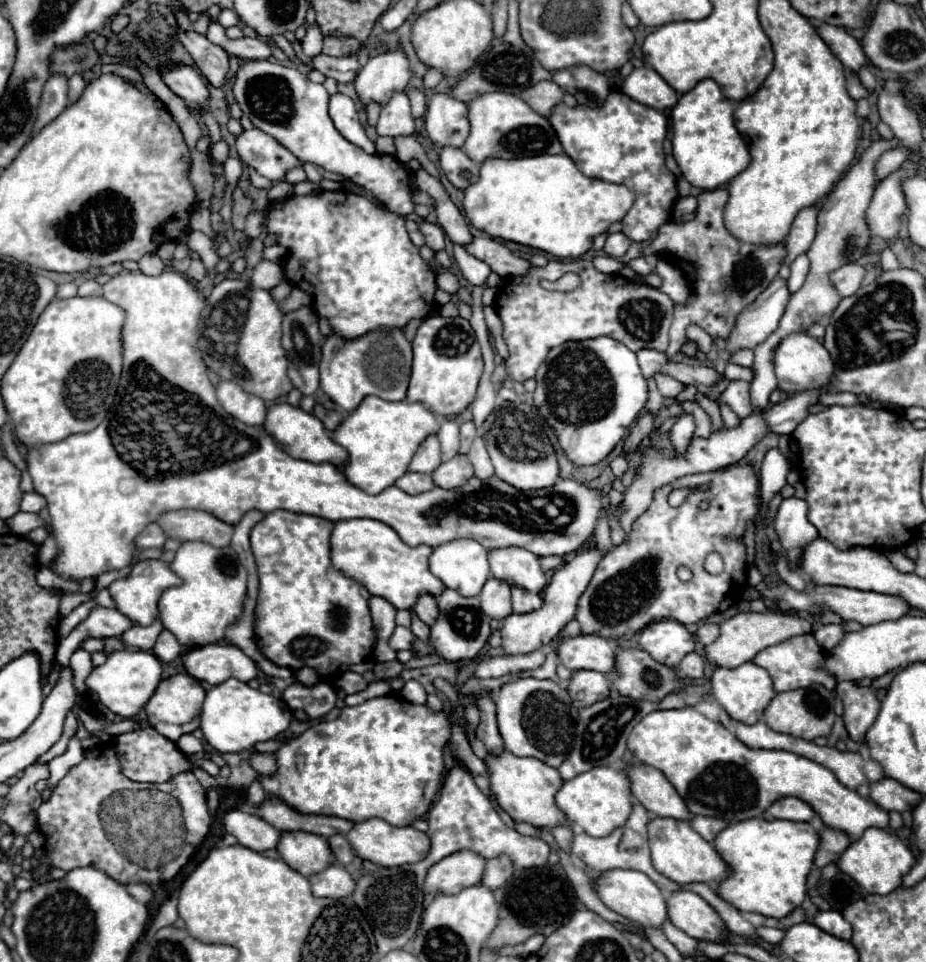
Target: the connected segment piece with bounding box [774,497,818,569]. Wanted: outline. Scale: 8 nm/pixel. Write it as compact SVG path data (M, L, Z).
M796 497L784 499L776 513L776 521L774 521L776 535L780 539L780 545L784 547L784 553L792 569L796 569L796 561L802 555L804 545L818 537L818 531L808 521L806 513L808 513L806 501Z

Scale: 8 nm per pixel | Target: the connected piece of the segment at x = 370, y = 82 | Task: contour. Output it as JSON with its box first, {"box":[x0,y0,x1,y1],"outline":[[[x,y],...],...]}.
{"box":[356,47,410,105],"outline":[[[398,47],[394,51],[370,57],[356,77],[356,91],[362,103],[378,101],[384,105],[394,93],[404,91],[410,77],[410,61],[406,51]]]}

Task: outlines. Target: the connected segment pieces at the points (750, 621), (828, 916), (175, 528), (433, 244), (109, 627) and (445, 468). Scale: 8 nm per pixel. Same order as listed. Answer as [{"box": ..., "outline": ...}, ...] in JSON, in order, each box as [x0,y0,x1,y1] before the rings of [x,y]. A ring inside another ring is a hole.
[{"box":[706,609,810,667],"outline":[[[768,609],[764,613],[738,613],[720,625],[720,637],[706,647],[706,655],[718,667],[738,667],[746,661],[752,661],[756,653],[760,653],[766,647],[782,643],[784,639],[792,639],[796,635],[806,635],[810,631],[810,621],[802,619],[796,613],[784,613],[776,609]]]},{"box":[814,911,852,939],"outline":[[[816,911],[814,913],[814,925],[820,927],[822,931],[840,937],[840,939],[850,939],[852,937],[852,925],[842,917],[838,911]]]},{"box":[158,509,234,547],"outline":[[[196,509],[164,513],[158,519],[158,523],[162,525],[164,533],[172,539],[180,541],[204,539],[204,543],[212,543],[214,547],[228,547],[234,531],[234,525],[224,523],[222,519],[214,517],[208,511],[196,511]]]},{"box":[420,221,444,251],"outline":[[[422,221],[422,223],[420,223],[420,231],[424,233],[426,245],[428,245],[432,251],[442,251],[442,249],[444,249],[444,231],[442,231],[438,225],[428,223],[428,221]]]},{"box":[56,607,134,669],"outline":[[[94,607],[90,617],[86,621],[82,621],[78,627],[74,627],[70,631],[68,637],[64,637],[58,643],[58,651],[56,651],[56,663],[64,669],[70,665],[70,657],[76,651],[76,647],[90,635],[90,637],[98,637],[98,639],[106,639],[106,637],[118,637],[124,631],[128,631],[134,623],[122,615],[118,609],[104,609],[104,607]]]},{"box":[432,455,474,489],"outline":[[[456,455],[454,459],[442,463],[434,473],[432,479],[438,487],[452,489],[452,487],[462,487],[468,479],[474,477],[474,467],[466,455]]]}]

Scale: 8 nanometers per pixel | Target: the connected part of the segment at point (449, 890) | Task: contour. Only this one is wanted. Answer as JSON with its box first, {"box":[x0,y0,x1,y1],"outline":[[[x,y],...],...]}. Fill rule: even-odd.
{"box":[424,851,486,895],"outline":[[[458,851],[444,857],[430,867],[428,879],[424,881],[424,891],[436,895],[456,895],[464,887],[480,883],[486,861],[472,851]]]}

